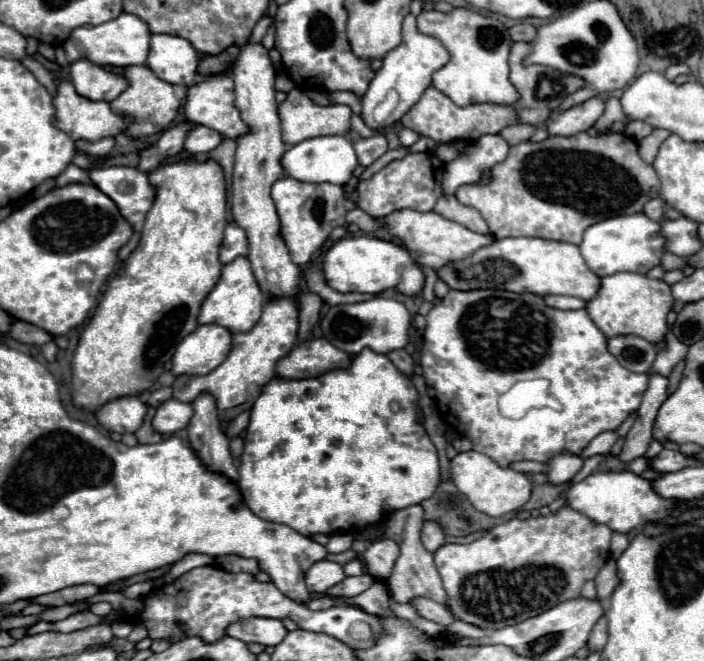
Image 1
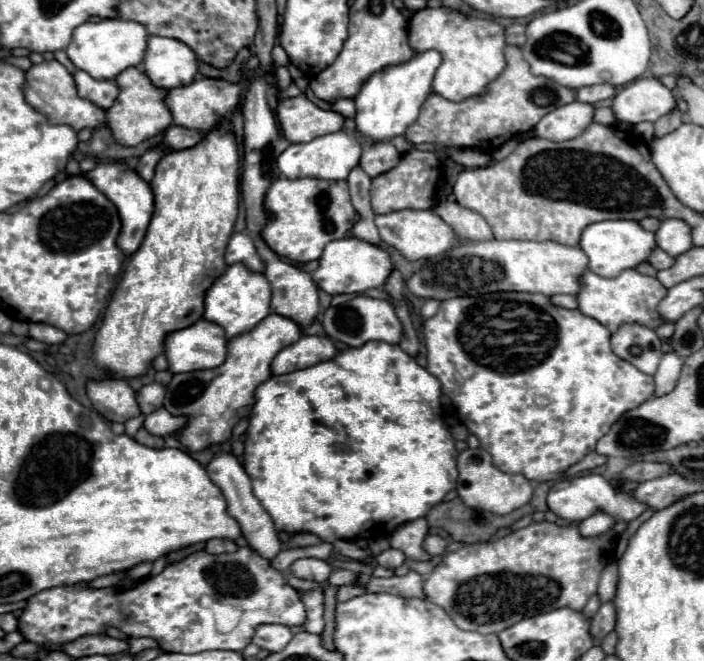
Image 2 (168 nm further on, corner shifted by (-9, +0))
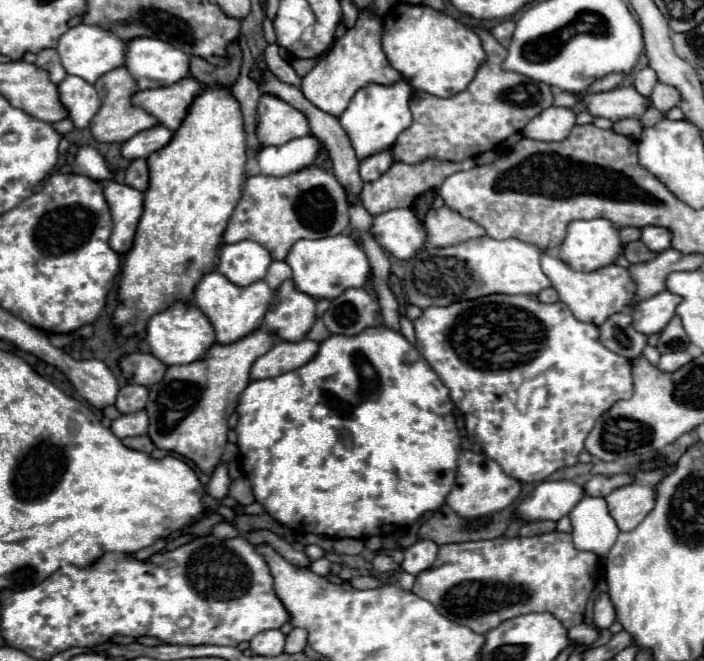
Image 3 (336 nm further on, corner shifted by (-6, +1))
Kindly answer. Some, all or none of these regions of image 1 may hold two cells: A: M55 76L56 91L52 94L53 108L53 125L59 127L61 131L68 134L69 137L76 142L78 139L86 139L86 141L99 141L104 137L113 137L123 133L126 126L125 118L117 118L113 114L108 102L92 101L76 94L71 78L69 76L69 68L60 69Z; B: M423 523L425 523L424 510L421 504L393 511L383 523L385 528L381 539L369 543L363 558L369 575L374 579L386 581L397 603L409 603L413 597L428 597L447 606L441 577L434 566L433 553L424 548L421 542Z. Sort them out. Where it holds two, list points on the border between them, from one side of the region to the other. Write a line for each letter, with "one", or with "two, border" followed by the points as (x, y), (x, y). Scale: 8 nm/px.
A: one
B: two, border (380, 539), (390, 538), (399, 549), (397, 559), (386, 581)

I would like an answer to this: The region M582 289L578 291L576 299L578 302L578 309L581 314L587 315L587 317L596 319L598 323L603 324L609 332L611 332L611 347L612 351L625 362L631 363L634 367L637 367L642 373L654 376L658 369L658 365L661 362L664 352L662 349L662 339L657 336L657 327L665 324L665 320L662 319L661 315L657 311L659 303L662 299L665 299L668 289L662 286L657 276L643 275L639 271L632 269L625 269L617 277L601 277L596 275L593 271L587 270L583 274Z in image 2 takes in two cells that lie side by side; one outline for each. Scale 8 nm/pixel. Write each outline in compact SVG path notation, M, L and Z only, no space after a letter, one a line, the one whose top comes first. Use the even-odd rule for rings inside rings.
M632 268L623 270L617 277L608 278L587 270L581 282L582 289L576 295L579 311L596 319L611 333L618 331L622 324L637 324L657 330L657 327L666 323L659 315L657 307L662 299L665 299L668 289L662 286L657 276L643 275Z
M622 324L618 331L611 334L610 342L612 351L617 357L631 363L642 373L654 376L664 354L661 350L662 339L657 336L656 330L637 324Z

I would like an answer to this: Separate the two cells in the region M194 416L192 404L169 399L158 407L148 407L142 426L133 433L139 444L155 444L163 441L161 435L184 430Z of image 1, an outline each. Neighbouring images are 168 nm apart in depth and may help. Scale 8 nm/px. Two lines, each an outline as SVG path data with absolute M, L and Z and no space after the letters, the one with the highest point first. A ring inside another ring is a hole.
M172 398L155 408L151 425L153 431L161 433L162 436L171 435L186 429L192 416L194 416L192 404Z
M148 407L147 413L143 419L142 426L133 433L136 437L136 440L139 441L139 444L155 444L163 441L161 437L161 433L157 433L153 431L153 427L151 425L153 416L155 415L155 408Z

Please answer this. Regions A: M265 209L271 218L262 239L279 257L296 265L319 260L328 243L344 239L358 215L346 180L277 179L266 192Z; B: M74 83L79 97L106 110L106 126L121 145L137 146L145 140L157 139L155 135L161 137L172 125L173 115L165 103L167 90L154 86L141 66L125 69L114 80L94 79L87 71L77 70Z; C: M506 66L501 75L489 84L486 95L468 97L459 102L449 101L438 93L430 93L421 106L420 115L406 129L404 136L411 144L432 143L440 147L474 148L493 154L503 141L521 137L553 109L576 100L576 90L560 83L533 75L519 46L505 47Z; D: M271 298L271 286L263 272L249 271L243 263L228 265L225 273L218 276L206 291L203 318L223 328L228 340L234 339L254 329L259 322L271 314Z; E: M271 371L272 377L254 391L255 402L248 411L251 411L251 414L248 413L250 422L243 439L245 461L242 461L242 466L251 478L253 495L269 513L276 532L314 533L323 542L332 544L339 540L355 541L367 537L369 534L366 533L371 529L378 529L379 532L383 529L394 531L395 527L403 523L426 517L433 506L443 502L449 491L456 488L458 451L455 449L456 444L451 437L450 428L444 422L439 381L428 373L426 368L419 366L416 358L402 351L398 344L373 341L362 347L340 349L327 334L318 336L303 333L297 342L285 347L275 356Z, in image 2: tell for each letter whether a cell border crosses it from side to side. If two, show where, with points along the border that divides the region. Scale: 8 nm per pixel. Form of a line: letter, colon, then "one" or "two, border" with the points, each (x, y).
A: one
B: two, border (114, 79), (118, 90), (117, 96), (112, 105), (106, 110)
C: one
D: one
E: two, border (340, 349), (331, 358), (322, 362), (284, 374), (272, 375)

